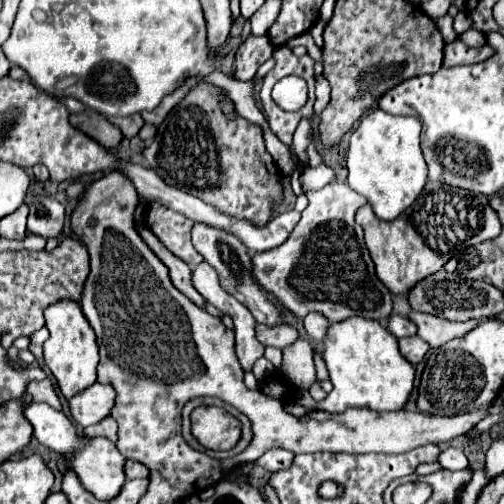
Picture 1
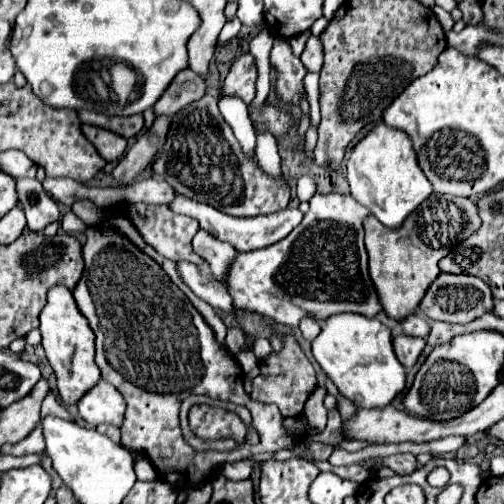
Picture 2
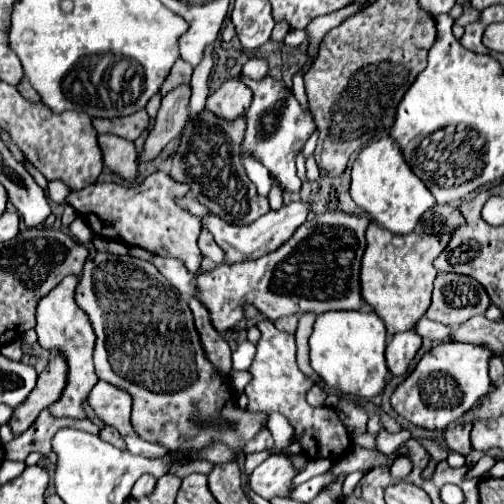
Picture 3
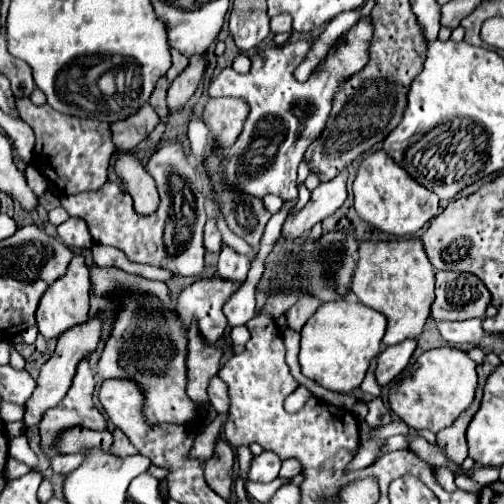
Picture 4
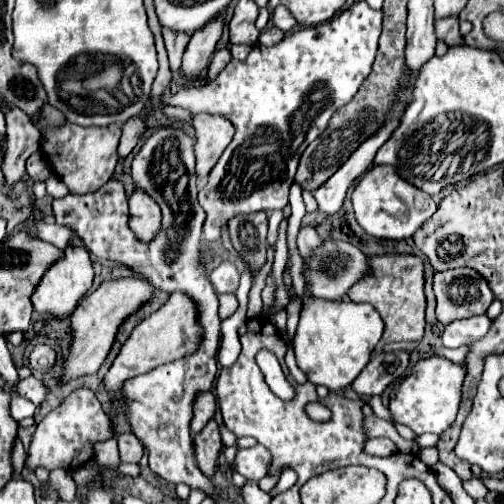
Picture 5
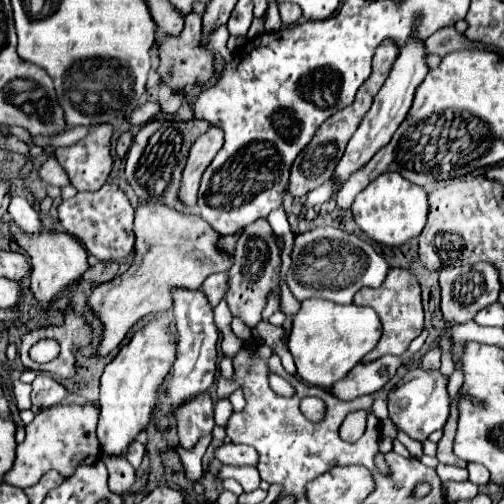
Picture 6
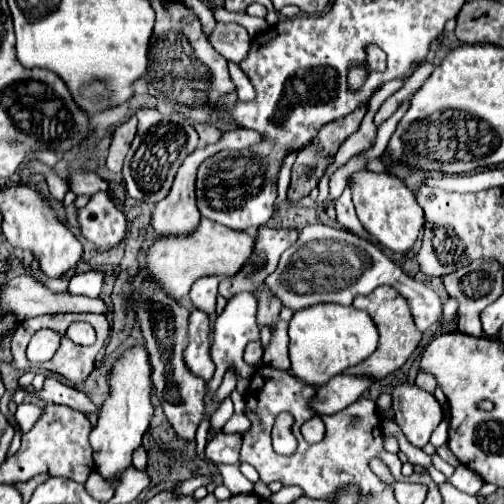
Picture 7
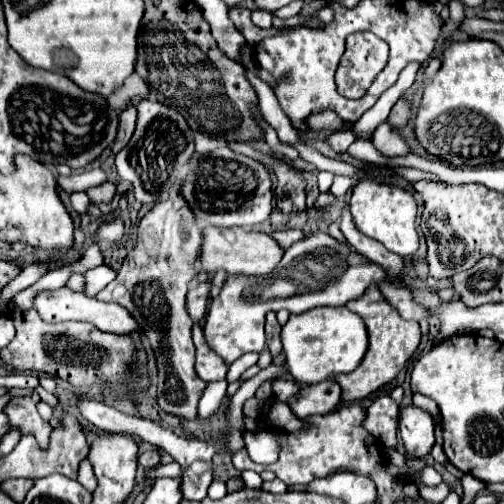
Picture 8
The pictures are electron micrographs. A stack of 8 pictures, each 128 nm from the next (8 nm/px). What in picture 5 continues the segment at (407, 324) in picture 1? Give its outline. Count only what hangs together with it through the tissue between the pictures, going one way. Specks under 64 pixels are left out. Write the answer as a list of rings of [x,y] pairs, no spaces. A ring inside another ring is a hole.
[[[486,314],[456,320],[444,328],[442,344],[446,348],[460,348],[464,344],[472,344],[472,342],[480,340],[482,336],[486,336],[490,326],[492,326],[492,320]]]

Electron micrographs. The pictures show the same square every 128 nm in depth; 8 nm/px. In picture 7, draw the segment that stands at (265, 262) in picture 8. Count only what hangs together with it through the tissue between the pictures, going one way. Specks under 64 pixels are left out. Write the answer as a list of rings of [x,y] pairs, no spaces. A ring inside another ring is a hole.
[[[202,220],[200,228],[196,228],[190,238],[160,238],[148,250],[148,272],[158,282],[170,280],[160,284],[170,296],[182,300],[188,296],[190,286],[202,276],[234,276],[240,272],[240,268],[250,260],[254,244],[256,238],[248,232],[234,232],[222,224],[212,224],[212,220]]]

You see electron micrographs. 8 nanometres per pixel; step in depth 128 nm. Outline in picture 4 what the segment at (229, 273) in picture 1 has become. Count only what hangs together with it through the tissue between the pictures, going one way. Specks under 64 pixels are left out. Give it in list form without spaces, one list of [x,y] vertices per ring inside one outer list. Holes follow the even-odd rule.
[[[210,218],[206,222],[206,228],[204,228],[204,246],[208,252],[218,252],[222,248],[222,236],[216,228],[216,220]]]

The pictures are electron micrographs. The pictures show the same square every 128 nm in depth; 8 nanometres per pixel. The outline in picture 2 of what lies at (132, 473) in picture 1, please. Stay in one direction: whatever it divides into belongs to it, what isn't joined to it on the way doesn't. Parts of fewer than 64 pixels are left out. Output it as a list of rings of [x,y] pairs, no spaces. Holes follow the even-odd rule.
[[[148,458],[136,460],[136,476],[138,476],[138,480],[142,480],[142,482],[154,482],[154,480],[158,478],[158,474],[156,474],[156,470],[152,468],[152,462],[150,462]]]

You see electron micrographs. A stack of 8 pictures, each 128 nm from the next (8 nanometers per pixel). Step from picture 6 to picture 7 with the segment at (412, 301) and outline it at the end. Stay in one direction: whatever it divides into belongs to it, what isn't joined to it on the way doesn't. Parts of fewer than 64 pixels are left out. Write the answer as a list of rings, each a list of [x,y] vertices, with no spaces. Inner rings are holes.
[[[390,286],[376,288],[366,300],[354,300],[354,306],[372,316],[372,320],[374,320],[374,324],[378,328],[378,334],[380,334],[380,342],[378,342],[376,352],[364,364],[358,364],[356,368],[350,368],[346,374],[368,376],[374,382],[378,382],[378,380],[386,378],[388,374],[396,372],[410,358],[410,354],[416,350],[416,346],[418,346],[418,342],[422,338],[422,332],[416,328],[406,300]]]

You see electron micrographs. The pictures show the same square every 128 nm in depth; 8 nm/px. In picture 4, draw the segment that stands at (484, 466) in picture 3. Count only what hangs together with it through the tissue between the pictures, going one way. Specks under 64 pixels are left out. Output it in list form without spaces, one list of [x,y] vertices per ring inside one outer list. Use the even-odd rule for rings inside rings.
[[[458,475],[455,477],[456,485],[468,492],[472,492],[479,496],[482,486],[475,484],[468,476]]]

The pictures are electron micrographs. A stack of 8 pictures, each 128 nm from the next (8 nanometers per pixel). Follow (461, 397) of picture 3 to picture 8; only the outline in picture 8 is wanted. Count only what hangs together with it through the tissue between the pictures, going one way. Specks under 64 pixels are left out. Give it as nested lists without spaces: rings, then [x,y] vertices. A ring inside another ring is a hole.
[[[408,406],[400,416],[400,434],[406,454],[412,458],[424,458],[434,446],[434,422],[432,416],[420,408]]]

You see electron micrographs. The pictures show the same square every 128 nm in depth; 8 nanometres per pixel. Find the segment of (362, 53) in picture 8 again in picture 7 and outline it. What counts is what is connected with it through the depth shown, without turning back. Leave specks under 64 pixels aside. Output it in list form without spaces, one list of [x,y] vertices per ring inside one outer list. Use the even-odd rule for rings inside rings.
[[[376,44],[366,46],[366,64],[368,64],[368,68],[384,70],[386,68],[386,54],[384,54],[384,50],[378,48]]]

